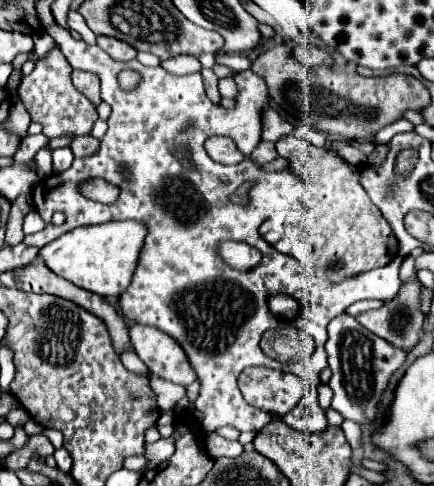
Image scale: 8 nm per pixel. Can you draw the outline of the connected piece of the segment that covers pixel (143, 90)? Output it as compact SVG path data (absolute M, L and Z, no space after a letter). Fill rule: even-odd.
M55 22L48 28L48 33L59 43L63 55L73 69L93 71L99 75L101 99L113 107L113 113L109 117L109 131L101 139L101 147L95 155L75 159L67 171L63 171L61 175L51 175L33 189L33 205L45 221L45 229L31 237L27 235L23 243L41 249L49 241L55 241L63 233L81 225L97 225L123 219L147 223L149 233L145 239L145 249L131 285L121 295L121 311L127 319L135 323L153 325L169 333L185 349L201 381L201 393L195 401L195 409L203 413L203 431L213 433L215 429L229 425L239 431L257 433L267 425L271 415L257 407L249 407L237 387L237 377L247 365L263 365L277 371L297 373L305 385L305 415L285 415L283 421L301 433L325 431L327 417L317 403L317 387L321 383L319 373L323 367L327 367L323 345L317 345L319 351L309 361L281 365L269 359L259 349L261 335L267 329L277 327L277 319L269 313L267 307L267 295L291 295L299 301L299 315L303 315L303 319L307 315L337 317L343 315L345 309L359 299L393 299L401 287L399 267L403 259L395 257L389 265L373 269L369 273L361 273L361 277L351 277L341 285L319 281L315 289L309 289L299 261L295 257L279 253L259 235L259 227L269 215L267 181L297 177L293 177L293 173L289 171L285 171L285 175L265 173L249 159L237 165L221 165L213 161L203 147L203 143L213 135L231 137L243 155L249 155L261 143L263 113L269 109L269 93L267 83L251 69L235 75L239 91L237 103L235 109L225 109L207 99L201 73L179 77L165 71L163 67L145 67L137 59L121 63L113 61L103 49L99 49L99 45L89 45L83 40L73 39L68 29L61 28ZM123 69L135 69L141 73L143 81L137 89L119 89L117 73ZM179 147L187 147L191 151L191 161L195 165L193 169L185 169L173 157L171 149ZM121 165L127 167L127 177L119 173ZM97 177L121 189L115 203L103 205L81 195L79 185ZM245 181L253 181L255 185L251 189L251 203L247 207L241 207L231 203L229 195L235 193L235 189ZM55 211L63 211L67 217L61 227L51 225L51 215ZM223 241L241 241L257 247L263 253L265 261L257 265L257 269L251 269L251 273L241 273L229 267L223 257L219 257L217 247Z

